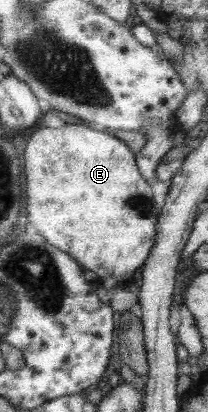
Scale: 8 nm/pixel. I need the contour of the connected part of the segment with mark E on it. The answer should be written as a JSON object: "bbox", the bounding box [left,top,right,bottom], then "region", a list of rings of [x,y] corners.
{"bbox":[23,124,160,281],"region":[[[65,124],[57,129],[41,127],[25,144],[23,160],[25,176],[29,176],[25,187],[28,226],[33,226],[55,248],[65,248],[69,256],[77,256],[81,268],[91,270],[96,281],[107,276],[126,279],[143,266],[156,240],[156,219],[160,209],[153,202],[151,186],[140,175],[135,154],[127,145],[87,124]]]}

